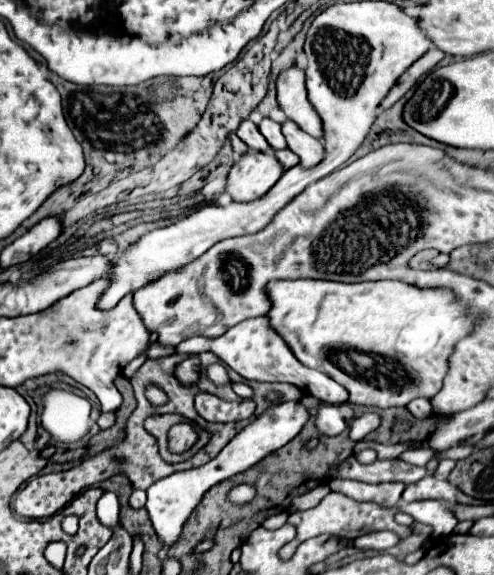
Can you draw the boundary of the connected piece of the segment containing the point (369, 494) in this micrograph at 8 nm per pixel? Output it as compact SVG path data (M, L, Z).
M330 480L330 490L336 490L358 502L376 502L382 506L394 506L400 502L400 494L406 484L384 482L384 484L366 484L354 480Z

